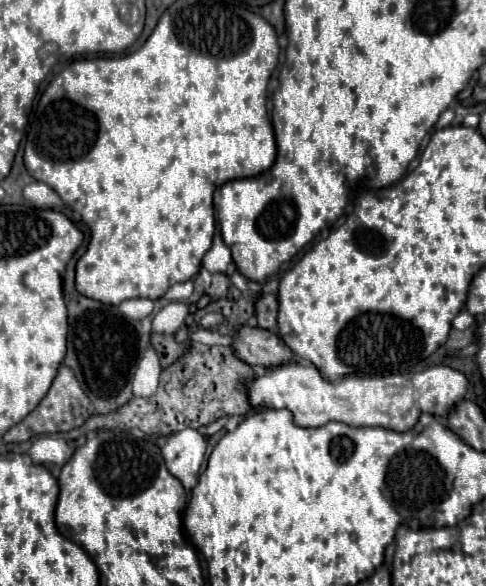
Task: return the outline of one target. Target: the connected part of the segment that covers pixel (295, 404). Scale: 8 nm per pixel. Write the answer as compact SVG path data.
M289 362L269 368L269 374L245 380L243 386L253 408L285 408L293 414L293 422L303 428L317 428L337 420L353 426L383 426L405 432L417 424L423 412L445 418L445 410L465 396L467 378L449 366L433 366L409 376L345 376L339 382L327 382L313 364Z

